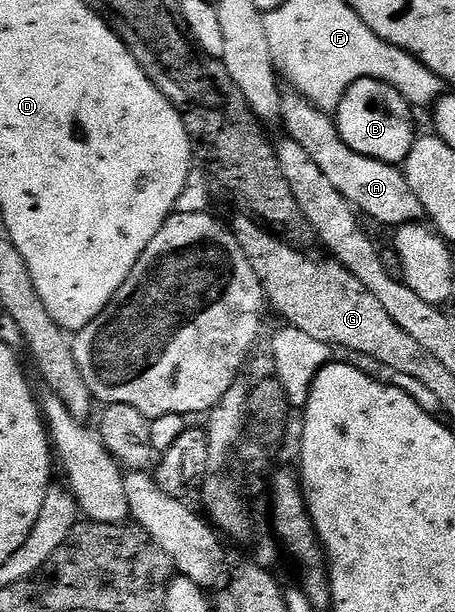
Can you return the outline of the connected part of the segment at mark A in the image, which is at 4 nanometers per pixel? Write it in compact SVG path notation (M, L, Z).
M292 89L282 94L280 122L285 123L284 134L299 143L300 148L314 159L315 165L319 165L319 169L329 178L331 185L335 185L335 189L339 189L345 200L366 220L374 219L385 227L396 229L422 218L419 197L415 197L400 166L355 153L355 149L341 140L336 122Z

